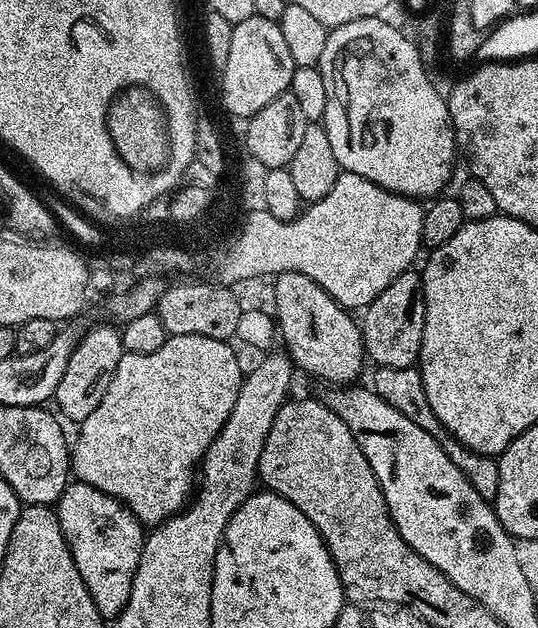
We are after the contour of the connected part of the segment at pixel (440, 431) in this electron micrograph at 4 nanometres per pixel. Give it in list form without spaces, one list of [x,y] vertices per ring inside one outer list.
[[[381,366],[374,372],[376,374],[372,376],[371,382],[369,381],[370,389],[374,390],[377,396],[381,396],[381,400],[385,400],[385,404],[393,404],[393,408],[397,408],[397,412],[401,412],[401,416],[409,416],[409,420],[413,420],[413,424],[425,428],[425,432],[429,432],[429,436],[436,438],[441,444],[441,448],[445,448],[445,456],[449,456],[449,460],[453,460],[453,464],[457,464],[457,468],[461,468],[461,472],[465,472],[469,484],[473,488],[477,488],[477,492],[481,492],[483,498],[493,500],[497,496],[497,484],[499,483],[498,461],[490,454],[478,454],[468,446],[462,446],[443,427],[441,420],[437,420],[433,408],[429,408],[425,396],[425,384],[421,380],[418,369],[415,366],[405,368]]]

